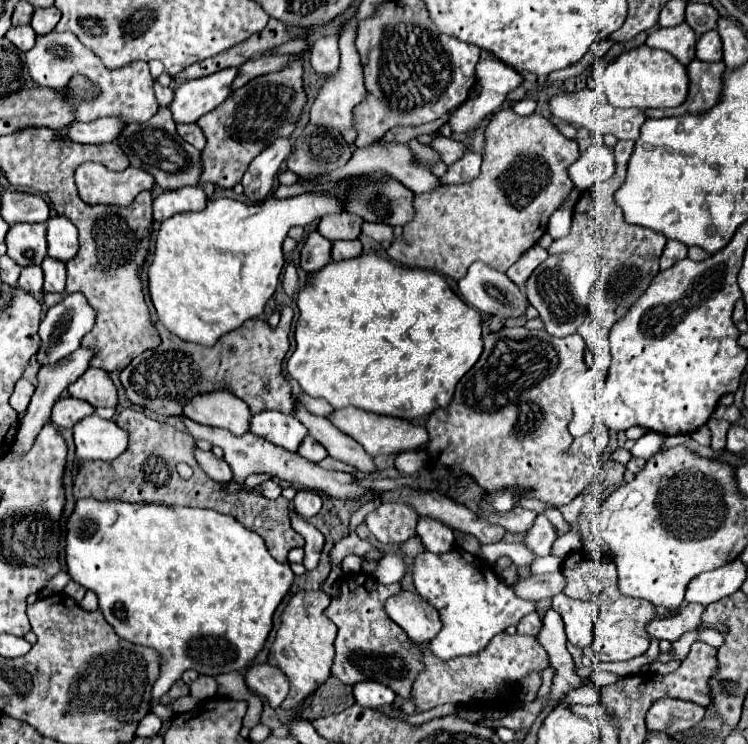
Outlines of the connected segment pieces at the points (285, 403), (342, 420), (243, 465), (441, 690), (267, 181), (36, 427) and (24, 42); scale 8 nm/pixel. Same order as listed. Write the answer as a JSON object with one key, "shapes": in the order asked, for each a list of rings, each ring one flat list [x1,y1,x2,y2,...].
{"shapes":[[[284,307,276,329,262,319,250,319,238,329,222,335,216,345,202,347,174,337,168,329,162,333,162,343,138,355,122,373,120,381,126,397,140,407,146,407,160,415,182,415,182,405,196,397,196,393,208,393,226,389,242,399,252,413,276,409,282,413,294,413,294,395,288,381,282,375,282,361,290,347,288,333,292,323,292,309]],[[344,407,338,409,330,415,330,421,348,437,356,439,364,451,372,457,382,455,382,453,400,453,400,451,408,451,408,449,416,449,420,445,424,445,428,441,428,433,424,427,414,425,410,421,398,421,398,417,382,417,370,411,362,411,358,407]],[[182,417,184,425,188,427,190,435,194,439,206,439,210,441,212,445,218,445,224,449,224,461,230,465,232,469,232,483,244,483,248,475,252,473,268,473,276,479,282,479,282,481,290,481,290,483,300,483,308,489,314,489,314,491,322,491,330,497,340,497,340,499,348,499,348,501,354,501,354,499,360,499,366,489,360,487,356,483,356,479,348,473,342,473,342,471,328,471,328,469,322,469,320,465,316,463,310,463,306,459,302,459,298,453,290,453,278,445,270,445,270,441,264,441,262,437,254,435,254,433,246,433,242,437,236,437,232,433,228,433,226,429,216,429,216,427,206,427,206,425,200,425,200,423,194,423,186,417]],[[498,633,490,641,482,653,474,657,454,657,450,661,442,661,430,653,430,647,422,645,424,655,424,671,418,673,416,683,412,685,412,699,418,713,430,711,444,703,456,705,472,705,478,703,482,707,504,707,510,709,518,703,516,693,512,693,522,677,532,671,544,671,550,661,544,647,530,635,508,635]],[[290,137,270,143,250,165,242,177,244,195,252,201,262,201,274,187,274,177,280,171,282,161,292,153]],[[76,349,74,353,70,353,70,357,64,357,62,361,58,361,58,365,42,365,40,371,38,371,38,387,36,387,36,393,32,395,32,401,28,405,28,411,24,417,20,417,20,427,18,427,18,433,16,433,16,441,14,441,14,451,16,453,26,453,32,445,34,445,34,439,36,435,40,433,40,429,44,427,44,423,50,419,50,409,52,405,58,401,60,393,70,385,74,383,86,369,88,369,88,361,92,359,92,351,90,349]],[[20,25,20,27,12,27,8,33,6,33,6,39,12,41,20,51,28,51,34,47,34,41,36,41,36,33,30,25]]]}

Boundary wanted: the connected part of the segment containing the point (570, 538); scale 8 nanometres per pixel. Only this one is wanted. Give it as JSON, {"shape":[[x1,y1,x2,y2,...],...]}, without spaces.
{"shape":[[570,529,566,531,562,537,558,537,552,545,552,555,560,557,560,559,566,559,570,553,578,551,582,547,582,539,580,539,580,533,576,529]]}

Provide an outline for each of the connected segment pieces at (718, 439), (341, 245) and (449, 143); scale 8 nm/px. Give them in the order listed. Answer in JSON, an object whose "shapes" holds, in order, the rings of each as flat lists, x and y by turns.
{"shapes":[[[710,419,708,421,710,431,712,431,712,449,714,451,722,451,726,447,726,433,730,429,728,421,718,421,718,419]],[[358,239,354,241,334,241,332,245,332,261,342,261,342,259,352,259,362,253,362,243]],[[444,136,436,138,429,146,441,155,441,160,448,166,460,159,466,149,463,143]]]}

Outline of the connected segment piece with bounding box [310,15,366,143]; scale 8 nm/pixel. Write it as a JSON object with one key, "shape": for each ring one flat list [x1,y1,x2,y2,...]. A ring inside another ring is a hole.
{"shape":[[356,15,346,19,340,25,340,33,338,33,338,47,340,47,340,67,336,73,328,75,324,85,320,87,320,93,314,101,314,105,310,107,310,123,314,125,324,125,324,127,334,127,338,129,344,139,348,143,354,143,356,139,356,129,352,125,352,111,354,107,366,97,366,89,364,89,364,81,362,81,362,65,360,65,360,55,354,47,354,37,356,37,356,29,358,29,358,19]]}

